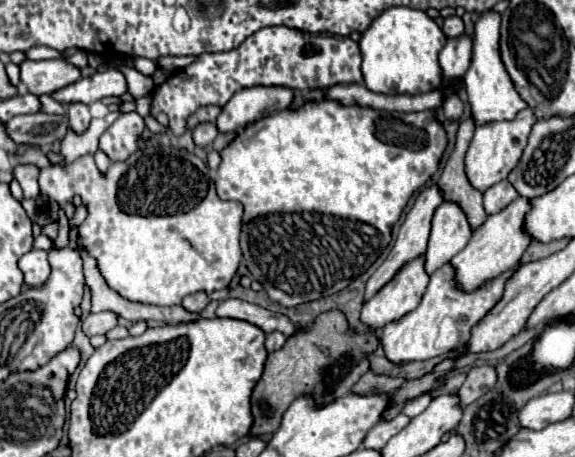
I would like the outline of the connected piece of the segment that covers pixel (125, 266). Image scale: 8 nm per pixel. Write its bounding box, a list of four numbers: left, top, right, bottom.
[40,146,242,306]

